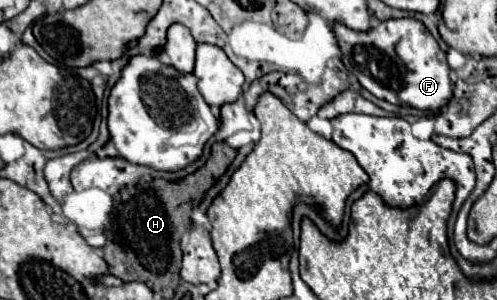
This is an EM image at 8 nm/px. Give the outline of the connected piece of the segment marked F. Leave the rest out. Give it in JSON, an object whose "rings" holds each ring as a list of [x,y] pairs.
{"rings":[[[388,19],[370,31],[354,31],[344,25],[334,25],[336,39],[342,49],[346,69],[368,89],[374,97],[402,107],[416,107],[424,111],[442,111],[452,99],[450,65],[438,41],[428,33],[424,23],[416,19]]]}

